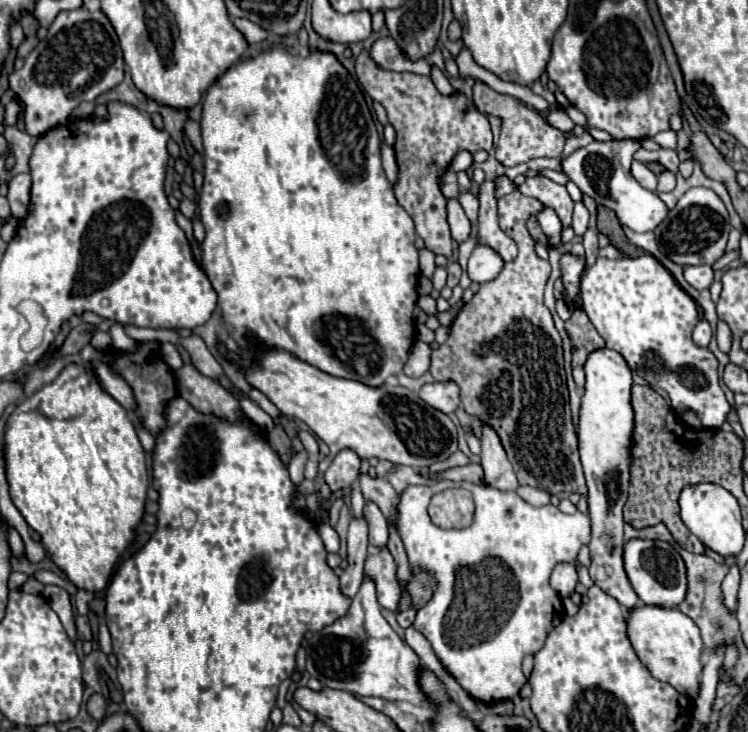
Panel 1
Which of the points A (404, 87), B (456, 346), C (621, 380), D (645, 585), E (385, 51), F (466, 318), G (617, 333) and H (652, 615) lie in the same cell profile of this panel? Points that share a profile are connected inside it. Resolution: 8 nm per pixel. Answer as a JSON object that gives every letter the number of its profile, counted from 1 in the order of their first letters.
{"A":1,"B":2,"C":3,"D":4,"E":5,"F":2,"G":6,"H":7}

